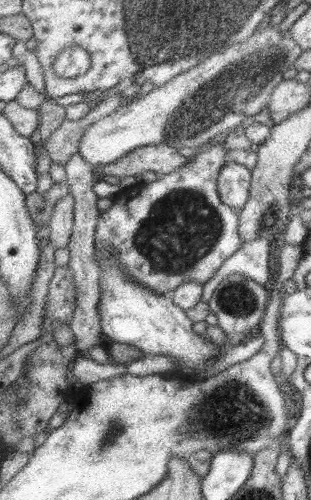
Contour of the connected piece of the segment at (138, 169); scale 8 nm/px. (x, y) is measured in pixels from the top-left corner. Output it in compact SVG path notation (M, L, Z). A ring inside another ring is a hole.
M169 144L143 146L123 156L114 164L96 166L99 177L114 175L139 176L151 170L156 176L170 174L184 168L196 156L182 156L176 147Z

